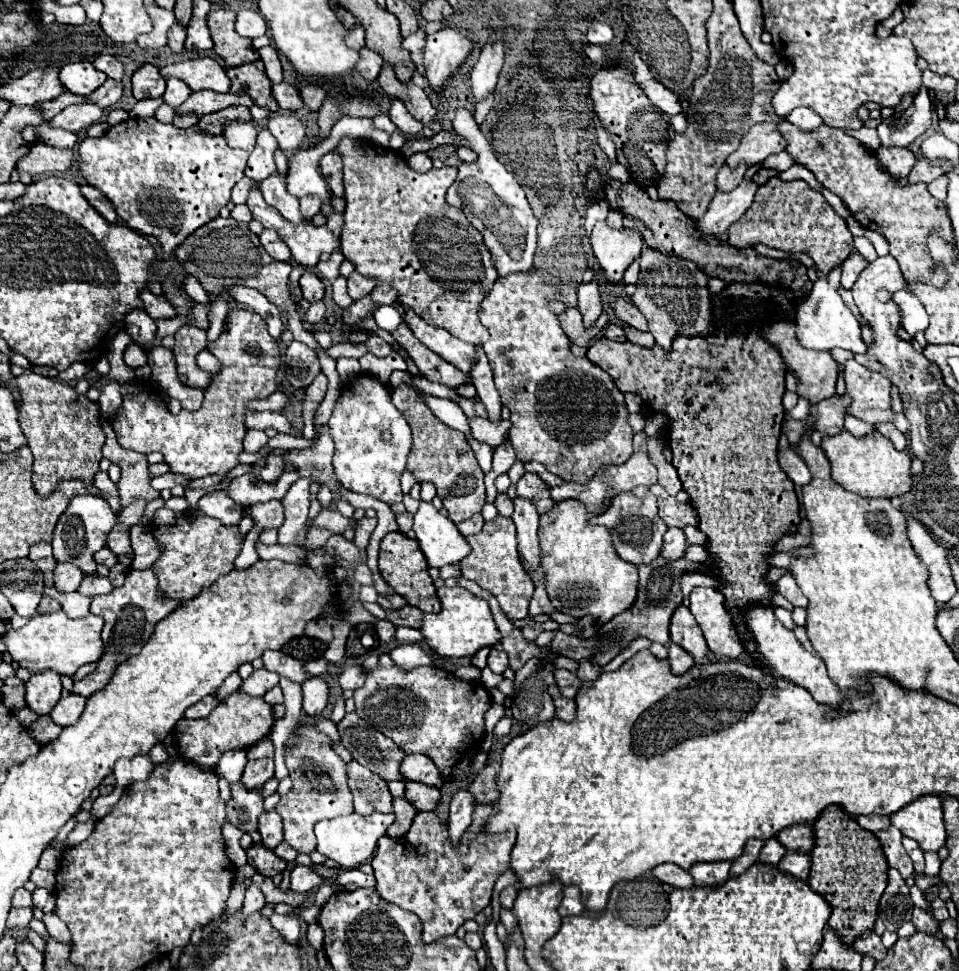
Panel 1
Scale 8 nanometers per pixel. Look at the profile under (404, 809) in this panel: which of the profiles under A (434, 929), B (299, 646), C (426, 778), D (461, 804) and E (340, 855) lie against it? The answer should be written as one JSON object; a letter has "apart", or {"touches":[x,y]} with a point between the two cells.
{"A":{"touches":[406,831]},"B":"apart","C":"apart","D":"apart","E":{"touches":[392,823]}}

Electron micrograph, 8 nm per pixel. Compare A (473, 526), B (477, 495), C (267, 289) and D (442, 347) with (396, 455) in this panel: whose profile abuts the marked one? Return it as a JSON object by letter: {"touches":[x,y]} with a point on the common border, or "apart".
{"A":"apart","B":{"touches":[406,422]},"C":{"touches":[334,403]},"D":"apart"}

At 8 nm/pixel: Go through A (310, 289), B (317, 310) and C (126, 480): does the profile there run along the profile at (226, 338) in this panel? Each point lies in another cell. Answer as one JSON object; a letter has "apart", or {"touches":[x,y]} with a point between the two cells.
{"A":"apart","B":"apart","C":{"touches":[121,445]}}

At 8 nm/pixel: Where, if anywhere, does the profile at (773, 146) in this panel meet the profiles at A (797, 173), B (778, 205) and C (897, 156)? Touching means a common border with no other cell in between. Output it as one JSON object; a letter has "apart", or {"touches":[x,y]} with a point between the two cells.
{"A":"apart","B":"apart","C":"apart"}

